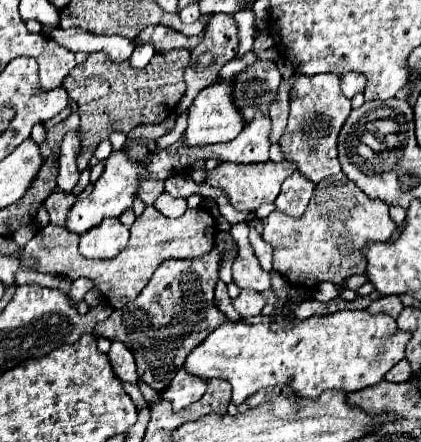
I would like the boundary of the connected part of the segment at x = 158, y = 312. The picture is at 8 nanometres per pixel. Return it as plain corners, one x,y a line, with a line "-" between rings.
217,245
213,253
207,255
207,259
199,261
165,259
141,295
123,309
115,309
113,315
109,315
105,323
97,323
93,331
95,335
103,335
111,341
125,343
135,355
141,381
145,381
155,391
165,389
175,371
185,363
185,357
191,353
191,349
227,321
227,315
217,311
213,301
213,289
219,279
219,261
225,249
227,245

